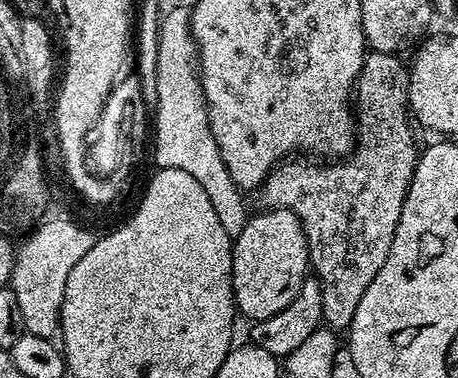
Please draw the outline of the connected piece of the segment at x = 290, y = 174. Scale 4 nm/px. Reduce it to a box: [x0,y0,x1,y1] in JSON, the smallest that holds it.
[260,51,420,332]

